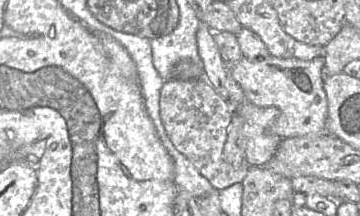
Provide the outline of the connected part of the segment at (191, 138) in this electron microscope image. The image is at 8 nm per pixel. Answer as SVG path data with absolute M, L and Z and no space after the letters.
M204 78L182 80L165 79L159 98L160 118L175 148L185 155L216 190L242 183L248 165L233 167L223 159L227 128L231 123L232 109Z

